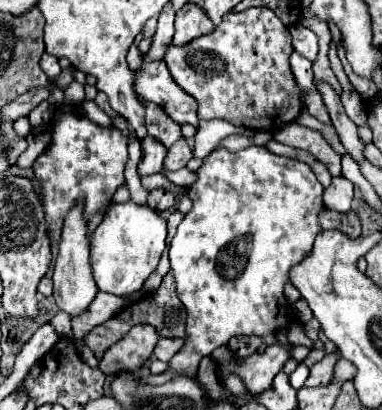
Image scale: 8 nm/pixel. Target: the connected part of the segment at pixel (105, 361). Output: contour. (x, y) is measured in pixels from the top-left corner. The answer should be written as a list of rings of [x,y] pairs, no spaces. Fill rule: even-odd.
[[[149,324],[133,326],[119,342],[115,342],[101,358],[99,368],[105,376],[117,376],[119,372],[137,372],[153,354],[159,336]]]

